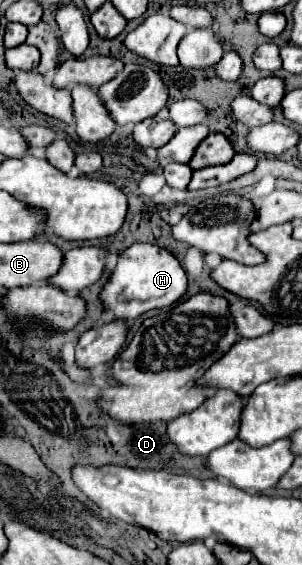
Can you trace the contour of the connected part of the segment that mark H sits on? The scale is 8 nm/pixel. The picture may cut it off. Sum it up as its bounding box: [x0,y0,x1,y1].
[102,243,188,319]

